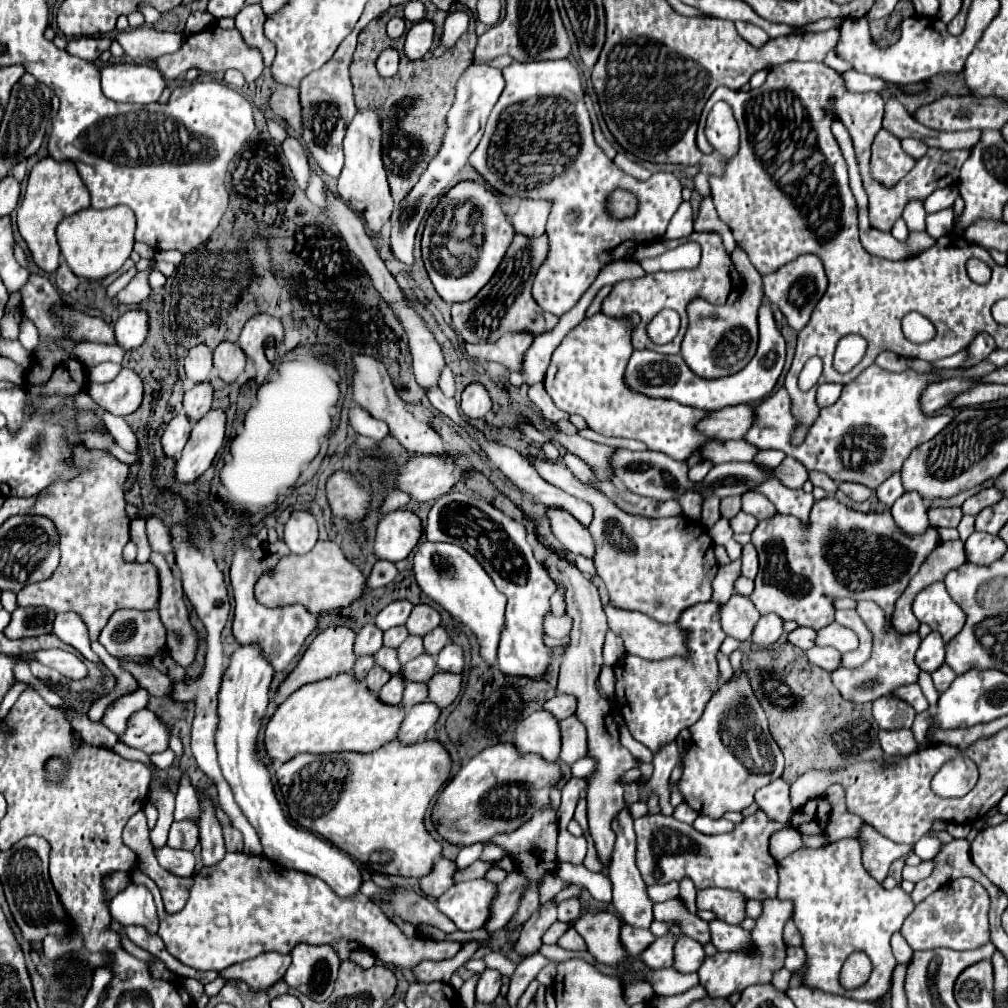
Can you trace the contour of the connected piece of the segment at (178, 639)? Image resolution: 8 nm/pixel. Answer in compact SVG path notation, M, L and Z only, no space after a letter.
M156 553L152 555L150 563L154 563L154 567L158 567L158 579L160 579L158 613L166 627L166 633L168 633L166 649L182 667L188 667L194 661L198 637L196 637L194 629L190 627L188 611L184 605L182 583L172 577L172 571L166 561L156 559Z

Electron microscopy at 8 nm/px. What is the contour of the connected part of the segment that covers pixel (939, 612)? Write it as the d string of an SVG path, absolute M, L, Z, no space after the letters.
M934 583L920 591L914 599L914 615L920 623L930 625L932 631L938 631L944 641L950 641L966 623L962 607L954 603L948 595L944 583Z

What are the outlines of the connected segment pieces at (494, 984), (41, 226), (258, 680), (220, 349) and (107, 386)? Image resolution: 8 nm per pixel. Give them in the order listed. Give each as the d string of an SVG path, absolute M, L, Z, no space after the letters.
M486 969L476 987L476 1003L492 1003L500 995L502 975L494 969Z
M44 157L32 167L32 171L28 175L24 199L18 207L16 223L18 223L18 231L20 231L22 239L28 243L28 249L40 269L56 271L60 265L60 247L56 241L56 225L64 217L74 215L88 207L90 207L90 195L74 167L74 163L70 163L70 161L56 163L56 159Z
M258 645L238 647L232 653L230 665L222 675L222 687L218 693L220 725L216 733L216 749L218 749L218 763L222 775L230 783L234 801L246 815L248 823L256 829L262 843L262 855L266 855L270 861L286 869L296 869L296 871L316 875L322 881L326 881L336 895L350 897L360 889L362 883L358 865L326 839L314 835L312 831L300 829L288 821L288 817L284 815L276 799L270 773L264 761L260 761L258 733L268 707L268 689L272 677L274 677L274 669L270 667L270 663L266 663L266 659L258 655Z
M222 341L214 349L214 367L218 369L218 375L224 383L234 383L244 371L244 363L246 353L234 341Z
M122 369L116 379L108 383L88 383L88 395L106 411L126 417L134 413L144 399L144 389L142 389L142 379L130 371Z

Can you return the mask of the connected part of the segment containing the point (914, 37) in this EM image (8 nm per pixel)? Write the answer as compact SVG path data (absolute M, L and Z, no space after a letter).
M916 15L904 19L902 37L894 45L880 47L870 35L866 19L844 19L840 27L840 39L834 51L838 51L838 57L846 59L846 63L850 63L854 71L880 77L888 83L906 85L916 81L928 81L936 75L960 75L978 39L980 39L980 31L974 31L974 27L966 27L962 35L954 37L946 31L946 23L942 23L938 17Z

